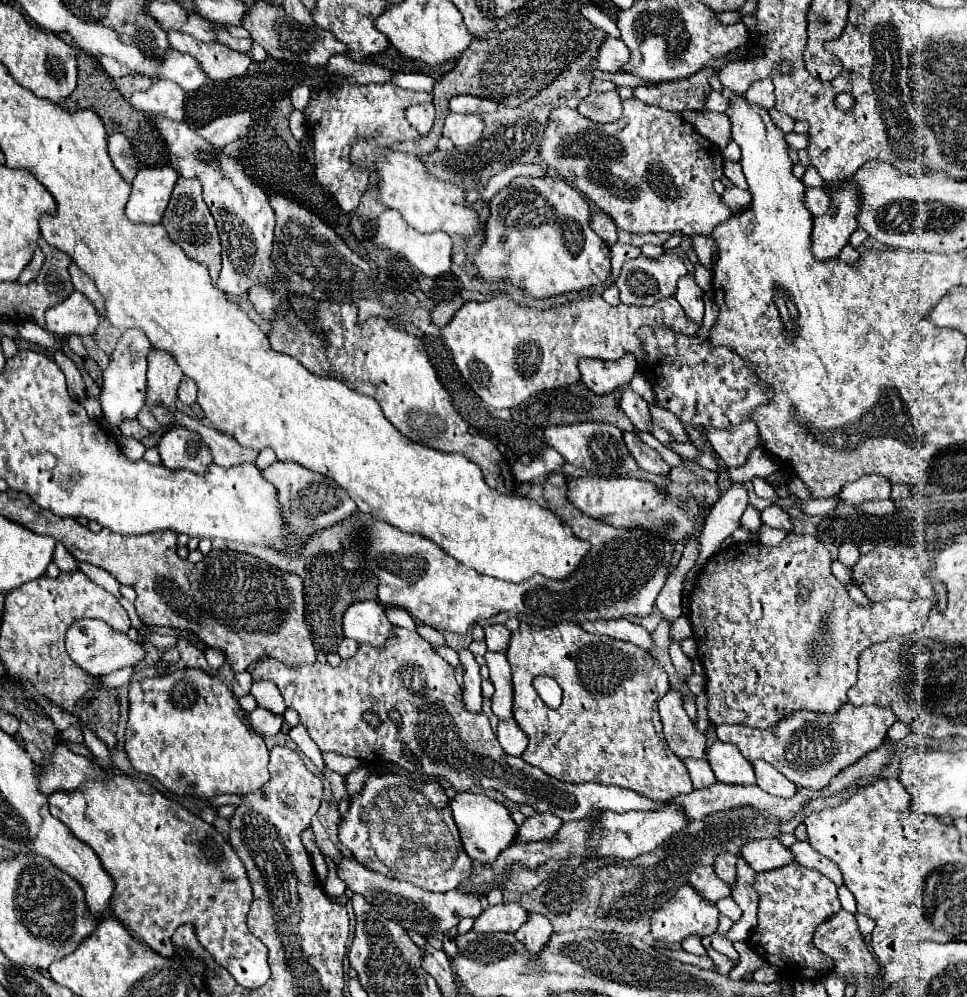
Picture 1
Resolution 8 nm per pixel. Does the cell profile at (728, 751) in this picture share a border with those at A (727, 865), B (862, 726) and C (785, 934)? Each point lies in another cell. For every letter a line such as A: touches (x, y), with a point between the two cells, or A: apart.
A: apart
B: touches (738, 749)
C: apart

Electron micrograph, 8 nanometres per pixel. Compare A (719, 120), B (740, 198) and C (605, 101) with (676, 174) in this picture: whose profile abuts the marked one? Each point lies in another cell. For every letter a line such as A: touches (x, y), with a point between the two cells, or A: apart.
A: touches (700, 133)
B: touches (727, 204)
C: touches (601, 122)

